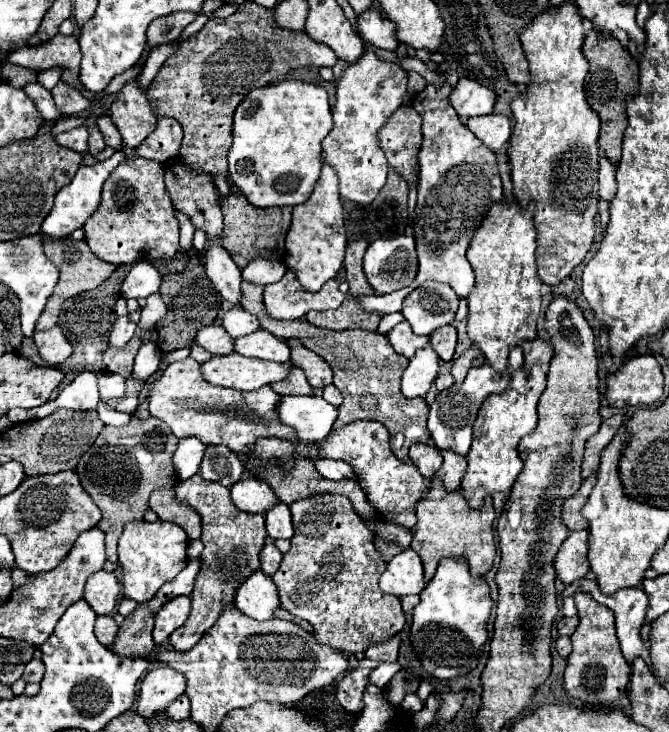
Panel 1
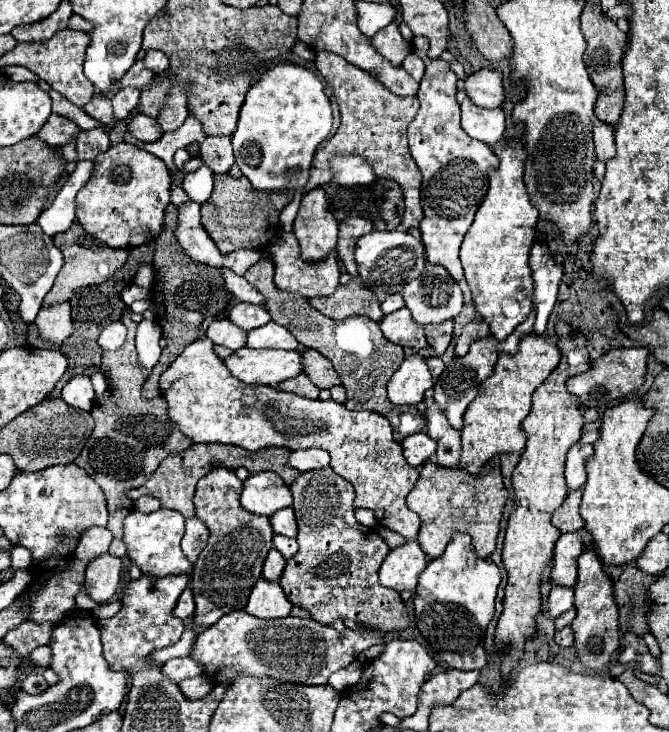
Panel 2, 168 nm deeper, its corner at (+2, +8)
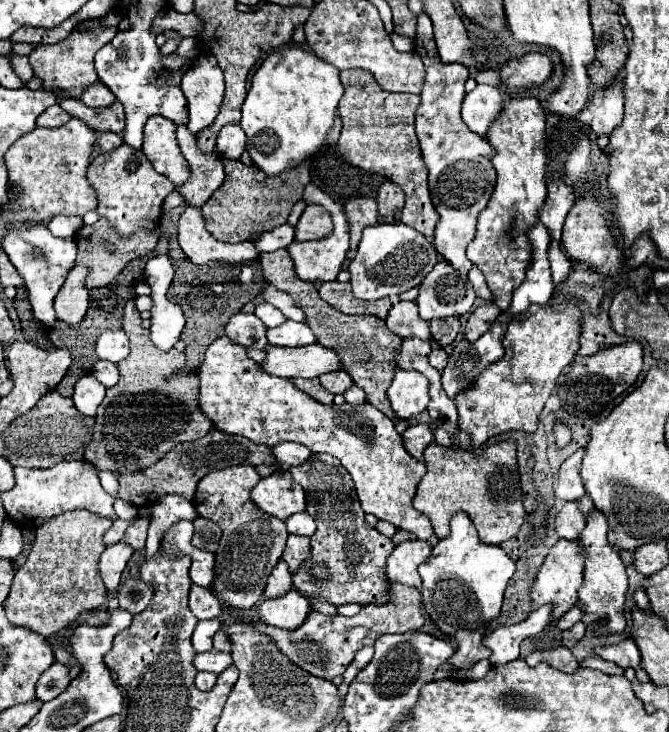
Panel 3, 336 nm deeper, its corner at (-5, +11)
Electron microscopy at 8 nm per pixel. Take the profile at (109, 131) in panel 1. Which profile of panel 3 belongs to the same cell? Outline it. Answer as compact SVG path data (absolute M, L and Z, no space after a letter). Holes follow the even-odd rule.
M95 83L83 93L81 101L87 107L107 107L107 105L113 105L115 97L113 97L113 93L109 93L109 89L105 89L103 83Z

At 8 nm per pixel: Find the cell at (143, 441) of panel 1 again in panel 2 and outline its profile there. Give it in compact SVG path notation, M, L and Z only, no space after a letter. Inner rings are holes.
M130 310L122 312L122 324L128 330L126 342L118 352L102 354L100 370L106 376L108 388L104 396L96 398L96 404L90 410L92 418L96 420L96 426L84 450L74 460L80 468L88 472L88 476L96 480L96 484L100 484L110 512L108 528L110 532L114 532L114 538L122 538L122 522L130 508L134 508L134 502L126 500L126 492L134 486L142 486L166 456L178 454L192 446L192 442L188 440L188 436L182 434L178 424L170 422L168 404L164 396L156 396L154 400L142 398L140 392L146 382L146 376L134 348L136 322L132 322Z

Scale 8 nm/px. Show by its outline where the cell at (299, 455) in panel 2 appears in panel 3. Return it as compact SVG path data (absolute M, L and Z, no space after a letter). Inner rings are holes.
M281 443L273 447L273 455L277 461L281 461L283 467L293 467L293 465L301 465L313 453L305 449L305 445L299 445L299 443Z

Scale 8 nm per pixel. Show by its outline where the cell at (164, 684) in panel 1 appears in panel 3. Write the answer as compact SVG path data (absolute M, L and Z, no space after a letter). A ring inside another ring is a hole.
M211 649L207 653L199 653L193 659L193 665L197 671L211 671L211 673L221 673L223 669L227 669L231 665L231 655L229 653L221 653L217 649Z

